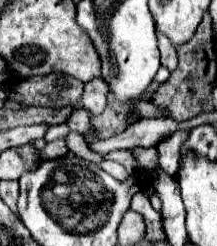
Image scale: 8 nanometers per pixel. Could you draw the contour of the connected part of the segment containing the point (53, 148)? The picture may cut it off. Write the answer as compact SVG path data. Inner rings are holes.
M56 139L56 141L48 143L46 149L40 151L40 155L44 155L46 159L52 159L52 157L58 157L58 155L64 155L64 153L68 153L68 147L66 147L64 139Z

